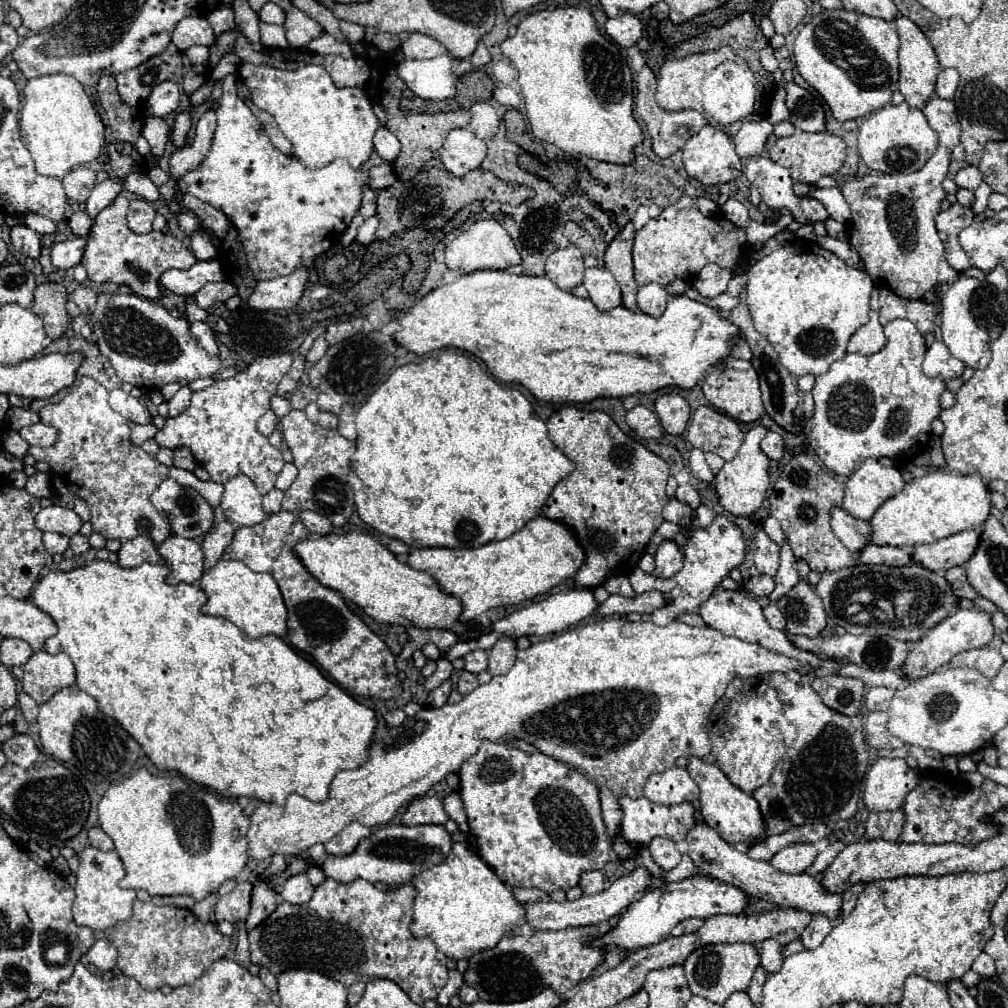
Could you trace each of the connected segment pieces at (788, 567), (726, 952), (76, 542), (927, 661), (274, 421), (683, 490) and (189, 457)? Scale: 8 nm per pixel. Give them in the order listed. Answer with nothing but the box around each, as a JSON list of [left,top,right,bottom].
[[770,540,800,602],[684,944,760,1004],[68,534,90,556],[902,608,994,680],[258,410,278,436],[676,484,700,510],[174,448,196,470]]

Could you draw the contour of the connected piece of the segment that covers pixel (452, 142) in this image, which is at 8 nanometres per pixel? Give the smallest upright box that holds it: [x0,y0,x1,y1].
[440,128,486,176]

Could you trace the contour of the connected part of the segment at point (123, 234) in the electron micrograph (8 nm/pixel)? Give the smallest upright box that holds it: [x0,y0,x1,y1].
[82,198,196,298]

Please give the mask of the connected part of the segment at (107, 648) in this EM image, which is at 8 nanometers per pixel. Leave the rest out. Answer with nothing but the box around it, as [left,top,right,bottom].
[32,560,374,804]

